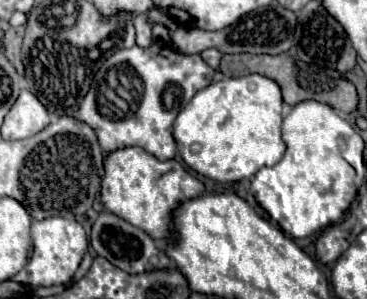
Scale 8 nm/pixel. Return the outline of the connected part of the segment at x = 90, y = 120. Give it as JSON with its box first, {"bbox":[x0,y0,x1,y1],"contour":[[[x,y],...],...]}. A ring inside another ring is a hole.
{"bbox":[75,42,215,160],"contour":[[[157,42],[149,48],[123,48],[105,60],[75,118],[95,130],[103,152],[113,152],[123,146],[141,146],[155,158],[169,160],[177,154],[171,130],[177,112],[195,92],[211,84],[213,74],[215,70],[209,68],[199,54],[183,56]]]}

